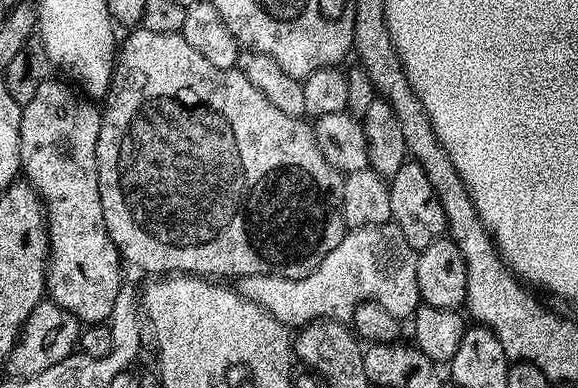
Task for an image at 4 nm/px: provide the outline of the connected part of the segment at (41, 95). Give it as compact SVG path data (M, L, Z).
M42 80L39 91L35 91L35 95L31 98L31 103L21 106L21 118L19 119L19 143L21 144L21 167L20 172L23 174L24 180L31 186L33 192L39 198L40 204L43 206L43 221L47 226L47 264L44 267L44 288L47 290L48 300L53 301L59 308L63 308L72 313L81 323L105 323L108 322L111 315L111 307L113 307L115 295L119 292L119 287L123 280L121 274L121 265L123 266L123 258L113 246L113 240L109 237L109 232L105 230L105 220L103 219L103 211L101 210L101 200L99 199L97 187L97 160L95 159L95 147L99 139L99 127L101 126L101 114L96 104L90 103L84 96L72 93L68 89L66 82Z

